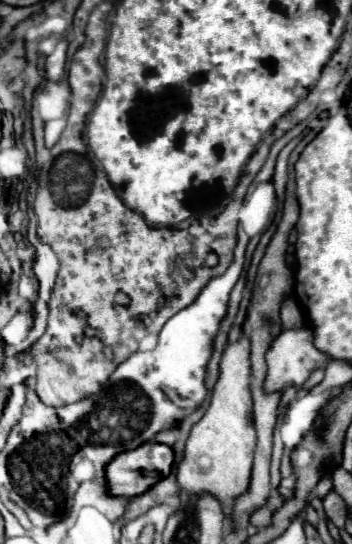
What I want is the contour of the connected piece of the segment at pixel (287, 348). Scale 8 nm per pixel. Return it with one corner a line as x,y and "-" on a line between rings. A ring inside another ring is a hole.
284,328
270,344
268,352
266,352
266,364
268,364
268,376
264,378
264,388
268,388
268,392
284,392
288,388
296,388
300,390
308,376
318,368
318,364
326,364
330,358
320,352
314,346
314,334
312,328

